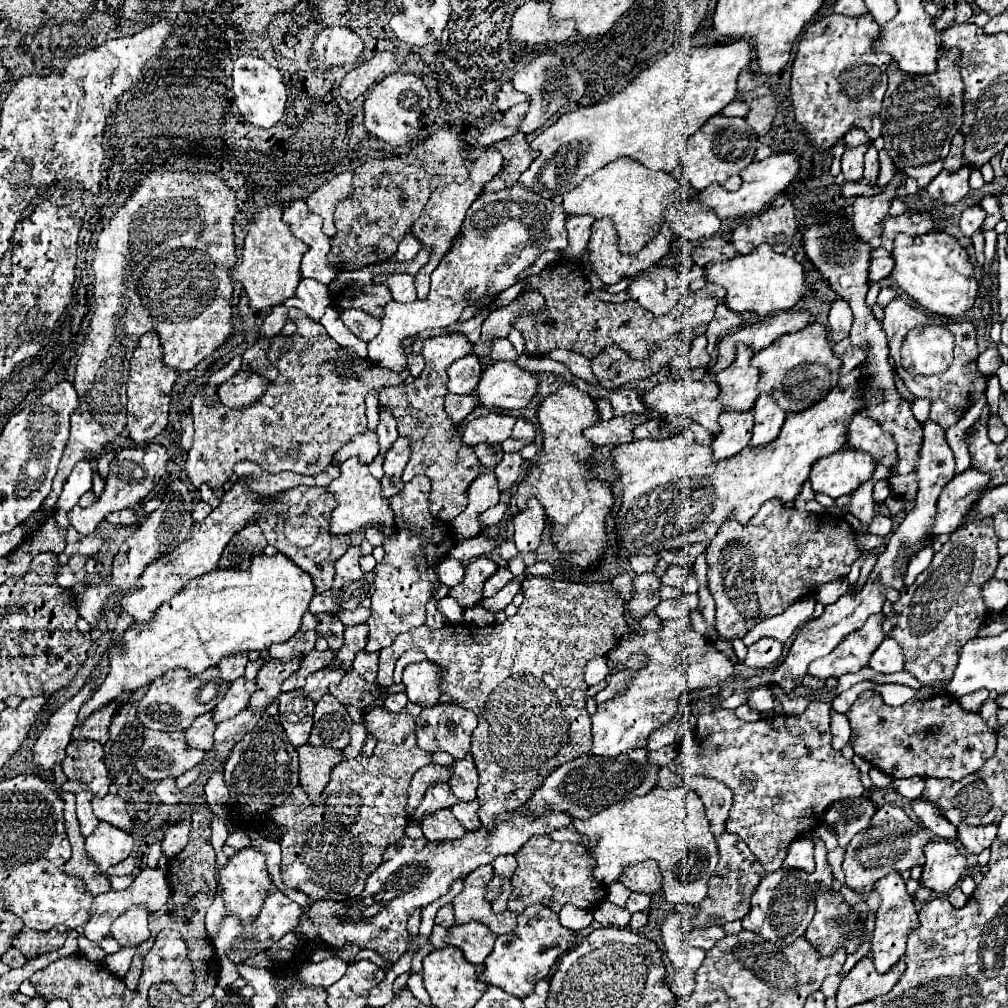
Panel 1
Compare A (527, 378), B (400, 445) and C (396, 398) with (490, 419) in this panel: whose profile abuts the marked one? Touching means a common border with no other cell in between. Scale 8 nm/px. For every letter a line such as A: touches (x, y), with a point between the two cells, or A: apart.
A: touches (498, 409)
B: apart
C: touches (463, 441)

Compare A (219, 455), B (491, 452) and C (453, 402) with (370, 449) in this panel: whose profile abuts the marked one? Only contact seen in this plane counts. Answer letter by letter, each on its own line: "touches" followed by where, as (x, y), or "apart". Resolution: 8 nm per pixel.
A: touches (348, 442)
B: apart
C: apart

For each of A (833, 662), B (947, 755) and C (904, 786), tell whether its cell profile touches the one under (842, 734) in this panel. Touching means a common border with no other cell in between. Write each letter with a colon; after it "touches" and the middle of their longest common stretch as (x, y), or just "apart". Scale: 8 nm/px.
A: apart
B: touches (850, 727)
C: apart

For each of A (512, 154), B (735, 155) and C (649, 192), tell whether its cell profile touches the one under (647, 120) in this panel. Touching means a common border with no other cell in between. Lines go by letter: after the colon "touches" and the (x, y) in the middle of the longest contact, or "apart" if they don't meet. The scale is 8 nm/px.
A: touches (531, 163)
B: touches (703, 124)
C: touches (613, 161)

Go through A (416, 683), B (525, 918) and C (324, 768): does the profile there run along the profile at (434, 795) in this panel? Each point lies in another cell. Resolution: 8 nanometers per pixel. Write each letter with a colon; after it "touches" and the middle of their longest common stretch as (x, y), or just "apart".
A: apart
B: apart
C: apart

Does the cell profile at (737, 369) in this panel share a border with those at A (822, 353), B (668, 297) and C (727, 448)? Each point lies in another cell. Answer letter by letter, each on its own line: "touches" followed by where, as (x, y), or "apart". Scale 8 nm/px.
A: touches (758, 369)
B: apart
C: touches (737, 410)

